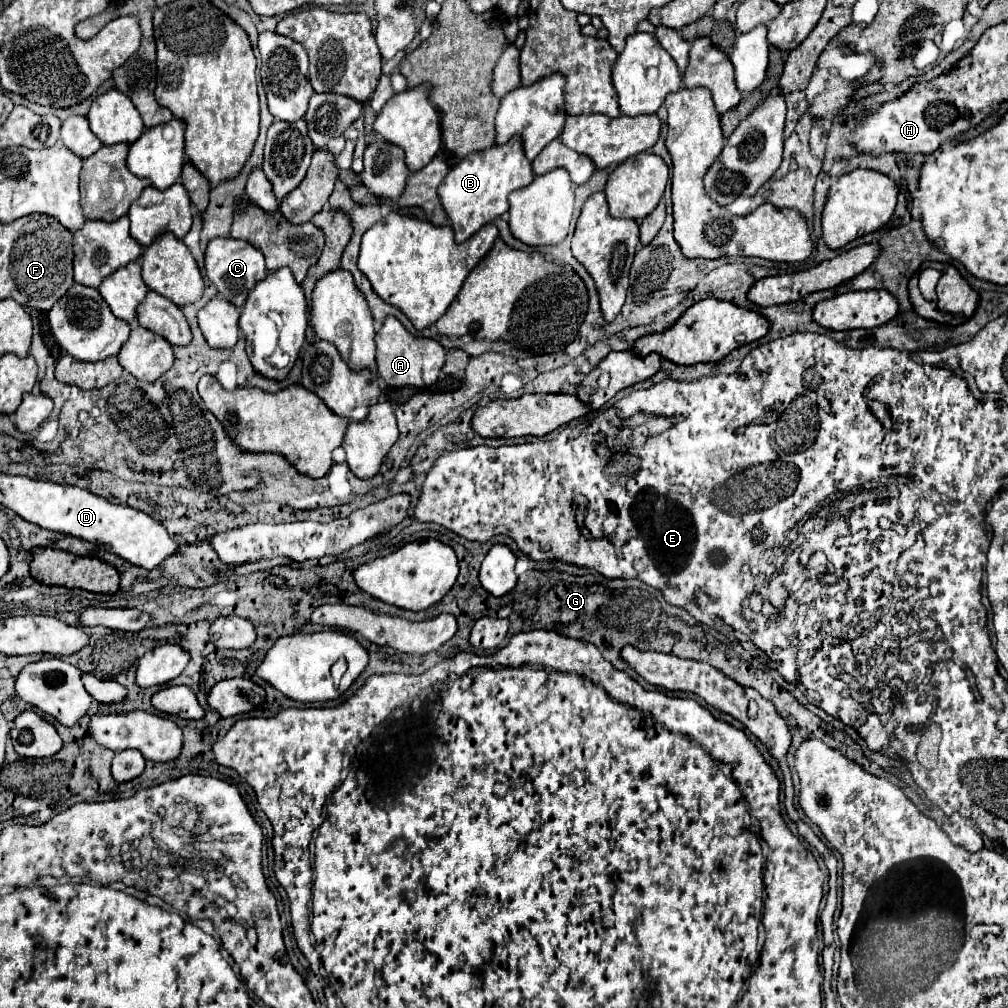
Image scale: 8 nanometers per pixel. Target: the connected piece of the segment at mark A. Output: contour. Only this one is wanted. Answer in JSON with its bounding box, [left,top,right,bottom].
[375,316,445,386]

